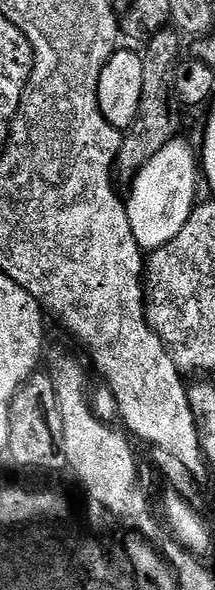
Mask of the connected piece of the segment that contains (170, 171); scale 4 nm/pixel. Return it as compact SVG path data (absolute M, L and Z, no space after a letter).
M184 138L167 142L139 170L128 189L125 200L125 213L131 222L135 242L142 250L152 250L167 246L193 213L197 197L197 178L199 182L199 156Z

